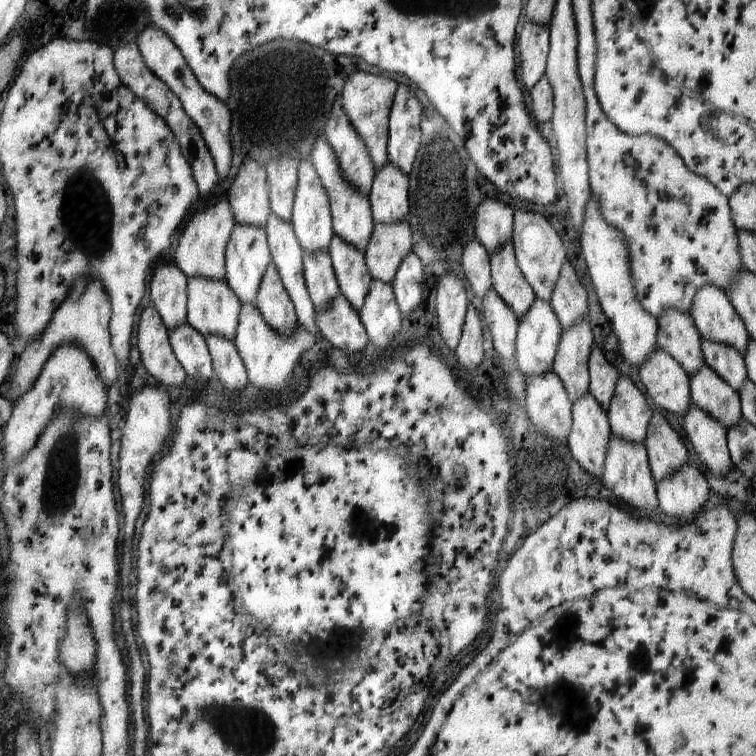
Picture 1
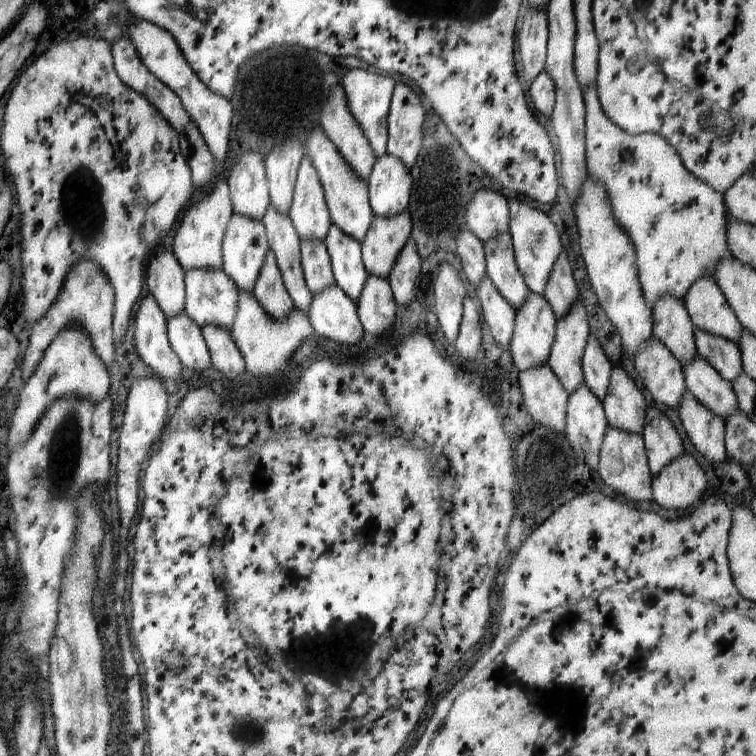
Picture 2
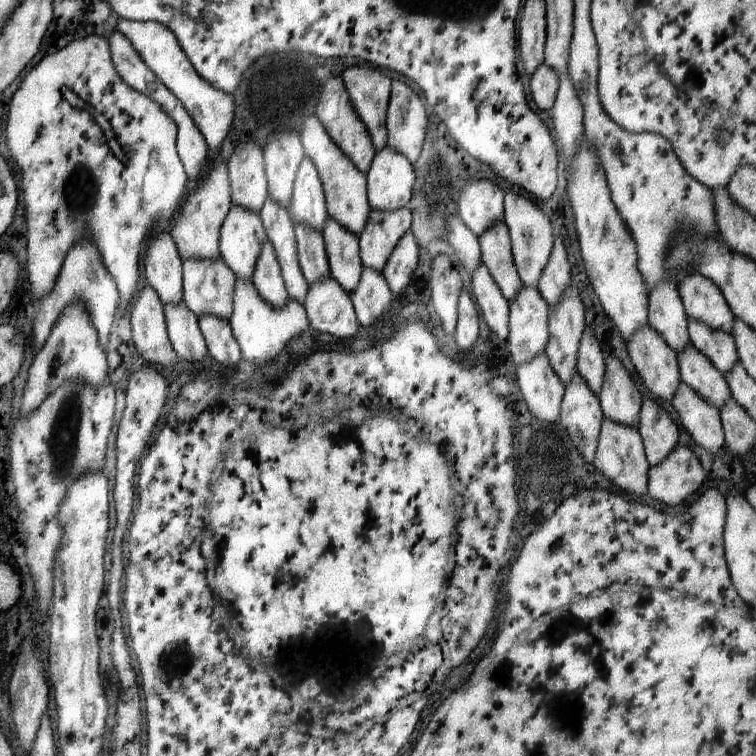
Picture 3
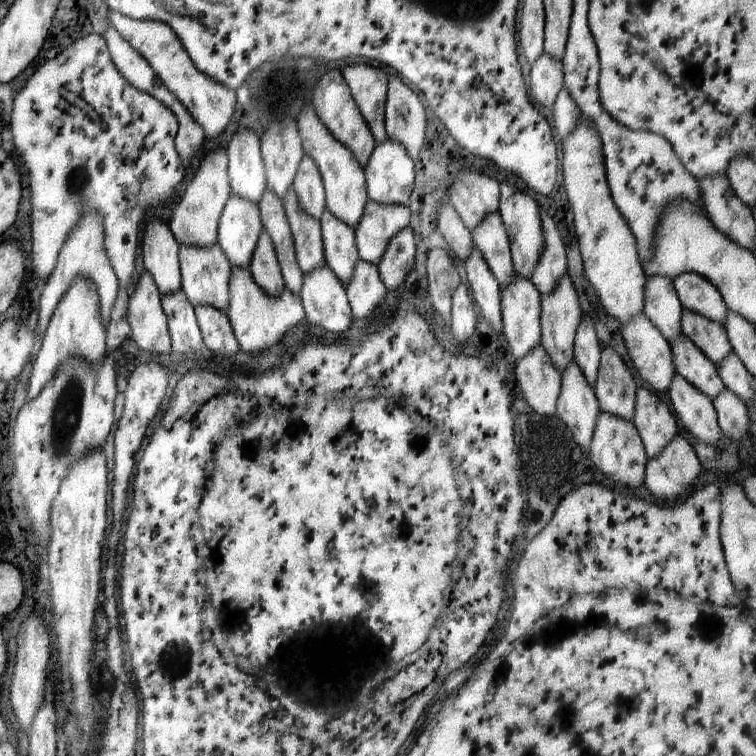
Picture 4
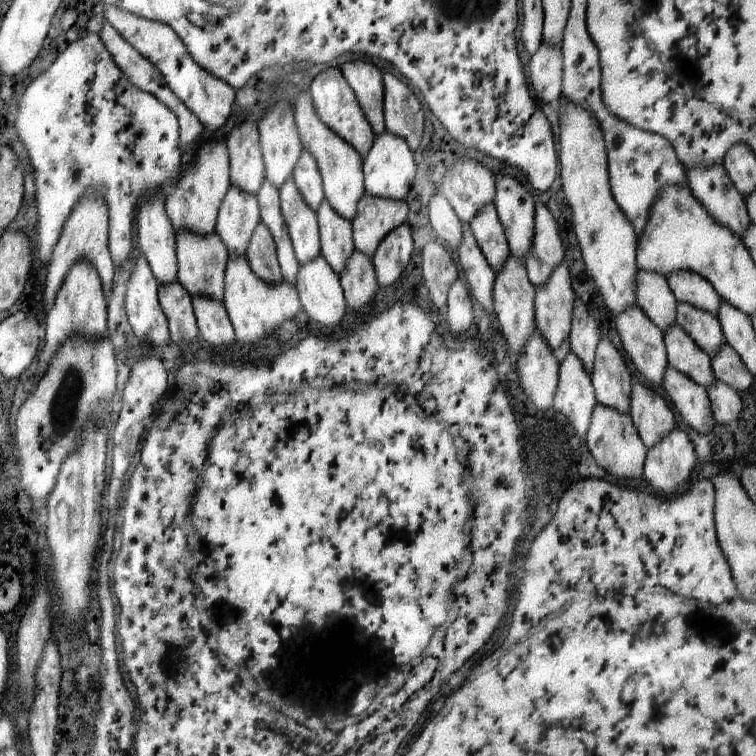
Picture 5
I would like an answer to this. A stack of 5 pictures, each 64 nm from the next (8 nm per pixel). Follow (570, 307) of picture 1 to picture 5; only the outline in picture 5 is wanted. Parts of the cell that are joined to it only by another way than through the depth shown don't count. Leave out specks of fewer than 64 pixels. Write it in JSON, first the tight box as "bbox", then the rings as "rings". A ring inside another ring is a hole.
{"bbox":[524,203,565,286],"rings":[[[537,203],[534,216],[534,238],[528,257],[524,260],[528,278],[534,286],[542,286],[556,264],[565,260],[557,222],[544,204]]]}

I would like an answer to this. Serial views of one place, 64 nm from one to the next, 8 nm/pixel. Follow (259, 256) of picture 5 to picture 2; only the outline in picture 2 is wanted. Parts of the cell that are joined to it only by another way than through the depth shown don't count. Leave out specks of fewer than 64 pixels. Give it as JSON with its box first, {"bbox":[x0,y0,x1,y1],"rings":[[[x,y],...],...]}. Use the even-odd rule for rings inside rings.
{"bbox":[252,251,295,321],"rings":[[[271,251],[266,256],[252,294],[264,313],[276,321],[285,320],[295,308]]]}

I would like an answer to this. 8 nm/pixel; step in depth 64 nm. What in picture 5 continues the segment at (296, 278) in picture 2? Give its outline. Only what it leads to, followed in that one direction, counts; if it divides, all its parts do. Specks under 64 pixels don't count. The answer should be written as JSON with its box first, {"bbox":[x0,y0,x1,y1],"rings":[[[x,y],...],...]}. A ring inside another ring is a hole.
{"bbox":[256,176,300,284],"rings":[[[266,176],[260,190],[256,193],[256,200],[259,204],[260,220],[266,224],[276,244],[283,280],[286,280],[288,284],[296,284],[300,263],[294,254],[286,221],[280,212],[279,189],[266,179]]]}

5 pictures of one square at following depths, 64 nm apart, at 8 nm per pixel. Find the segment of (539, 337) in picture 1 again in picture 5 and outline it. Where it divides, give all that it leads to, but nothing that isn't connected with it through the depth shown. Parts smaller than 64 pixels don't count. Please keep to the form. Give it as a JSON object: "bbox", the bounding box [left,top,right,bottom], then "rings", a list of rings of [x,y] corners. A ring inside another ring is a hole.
{"bbox":[494,254,534,355],"rings":[[[514,254],[508,256],[504,268],[500,272],[494,272],[494,320],[502,329],[505,336],[509,352],[520,355],[524,350],[526,342],[534,334],[534,285],[530,282],[527,274],[527,268],[524,261],[518,260]]]}

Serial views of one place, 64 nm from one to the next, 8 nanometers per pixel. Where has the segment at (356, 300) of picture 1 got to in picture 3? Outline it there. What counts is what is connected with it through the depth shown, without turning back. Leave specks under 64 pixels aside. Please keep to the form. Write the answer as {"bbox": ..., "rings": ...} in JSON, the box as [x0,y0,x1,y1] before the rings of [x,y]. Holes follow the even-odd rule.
{"bbox":[322,216,363,292],"rings":[[[328,216],[322,228],[331,276],[346,292],[354,292],[360,282],[363,262],[358,237]]]}

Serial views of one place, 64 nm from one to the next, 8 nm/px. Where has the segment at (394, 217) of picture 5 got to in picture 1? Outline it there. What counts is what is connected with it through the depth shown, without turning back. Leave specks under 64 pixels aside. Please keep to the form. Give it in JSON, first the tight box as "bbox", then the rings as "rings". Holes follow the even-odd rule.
{"bbox":[364,216,413,285],"rings":[[[404,216],[402,222],[375,224],[364,252],[364,262],[374,279],[391,285],[402,258],[406,258],[410,250],[413,250],[411,228]]]}

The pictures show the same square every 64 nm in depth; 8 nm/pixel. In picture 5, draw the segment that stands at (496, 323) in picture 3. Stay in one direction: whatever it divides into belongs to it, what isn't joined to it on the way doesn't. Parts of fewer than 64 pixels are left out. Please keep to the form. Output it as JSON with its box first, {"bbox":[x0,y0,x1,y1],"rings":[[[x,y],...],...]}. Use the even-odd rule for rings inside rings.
{"bbox":[458,224,494,316],"rings":[[[462,224],[462,242],[458,246],[458,260],[468,280],[470,292],[484,312],[494,316],[494,271],[482,254],[469,224]]]}

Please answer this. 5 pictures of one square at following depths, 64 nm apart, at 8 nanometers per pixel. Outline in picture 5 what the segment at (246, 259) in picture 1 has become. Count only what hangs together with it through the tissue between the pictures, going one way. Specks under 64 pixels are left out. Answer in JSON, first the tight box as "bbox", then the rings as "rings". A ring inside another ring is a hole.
{"bbox":[215,184,260,256],"rings":[[[230,184],[216,218],[215,232],[226,244],[229,254],[245,256],[252,234],[260,222],[256,196]]]}

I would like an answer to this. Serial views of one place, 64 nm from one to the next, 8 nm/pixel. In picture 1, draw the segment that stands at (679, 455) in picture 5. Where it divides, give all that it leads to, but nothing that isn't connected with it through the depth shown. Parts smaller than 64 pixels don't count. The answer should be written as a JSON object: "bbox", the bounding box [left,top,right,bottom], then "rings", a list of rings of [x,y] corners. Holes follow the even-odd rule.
{"bbox":[656,462,710,522],"rings":[[[686,462],[676,474],[656,484],[658,511],[684,522],[692,521],[710,497],[708,486],[707,478],[696,464]]]}

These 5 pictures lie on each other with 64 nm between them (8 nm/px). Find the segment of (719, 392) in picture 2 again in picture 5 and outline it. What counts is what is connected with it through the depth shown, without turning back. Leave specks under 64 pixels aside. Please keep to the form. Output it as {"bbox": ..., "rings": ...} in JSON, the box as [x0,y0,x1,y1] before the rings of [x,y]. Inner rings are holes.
{"bbox":[663,323,717,389],"rings":[[[677,323],[672,324],[672,328],[666,328],[663,337],[669,366],[674,366],[705,389],[710,388],[717,380],[712,372],[710,356]]]}

